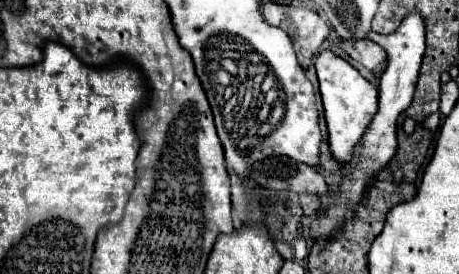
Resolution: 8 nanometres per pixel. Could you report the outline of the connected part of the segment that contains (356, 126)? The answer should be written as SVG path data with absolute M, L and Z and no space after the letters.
M323 50L315 58L315 68L319 76L325 122L329 132L329 150L331 156L345 166L351 162L355 146L359 144L365 128L369 126L369 122L377 112L377 90L347 60L335 56L331 50Z

